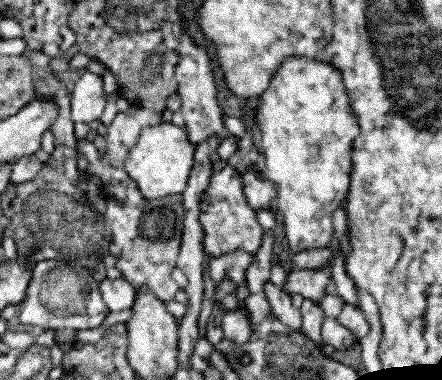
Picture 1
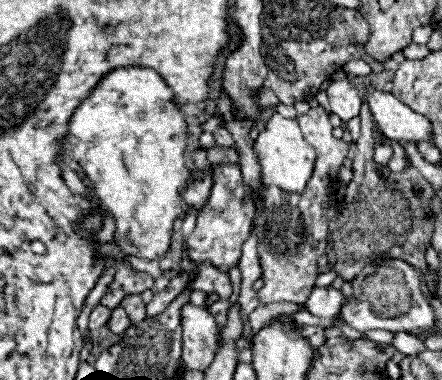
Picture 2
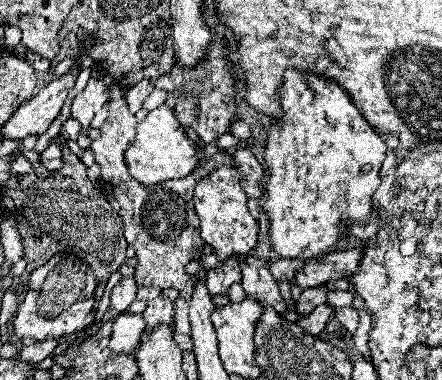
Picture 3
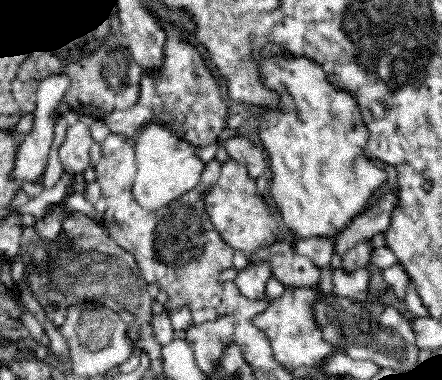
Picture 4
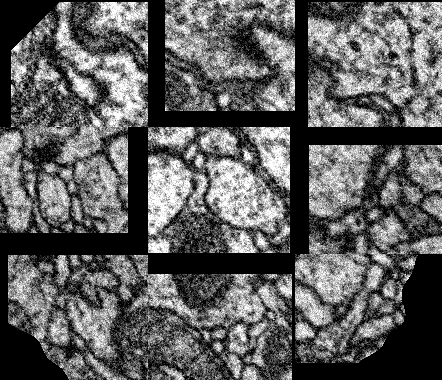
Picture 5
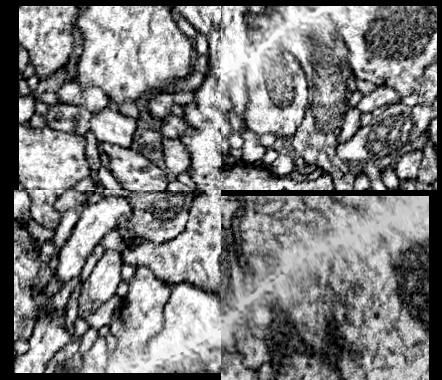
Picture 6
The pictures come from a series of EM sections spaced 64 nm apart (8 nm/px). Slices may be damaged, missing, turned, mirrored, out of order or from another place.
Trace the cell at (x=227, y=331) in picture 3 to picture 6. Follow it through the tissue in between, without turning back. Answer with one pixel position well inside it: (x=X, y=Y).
(x=48, y=160)

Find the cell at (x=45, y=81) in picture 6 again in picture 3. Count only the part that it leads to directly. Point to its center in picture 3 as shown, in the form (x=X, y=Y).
(x=258, y=283)

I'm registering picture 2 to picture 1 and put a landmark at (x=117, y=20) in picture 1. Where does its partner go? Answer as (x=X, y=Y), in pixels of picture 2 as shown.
(x=318, y=34)

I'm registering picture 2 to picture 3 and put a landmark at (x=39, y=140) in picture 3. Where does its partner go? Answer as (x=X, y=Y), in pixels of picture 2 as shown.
(x=384, y=134)

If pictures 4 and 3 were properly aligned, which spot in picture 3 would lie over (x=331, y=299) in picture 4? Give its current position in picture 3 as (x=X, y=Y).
(x=283, y=325)

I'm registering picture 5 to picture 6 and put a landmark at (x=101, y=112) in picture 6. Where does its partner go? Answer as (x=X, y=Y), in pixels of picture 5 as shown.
(x=364, y=231)

